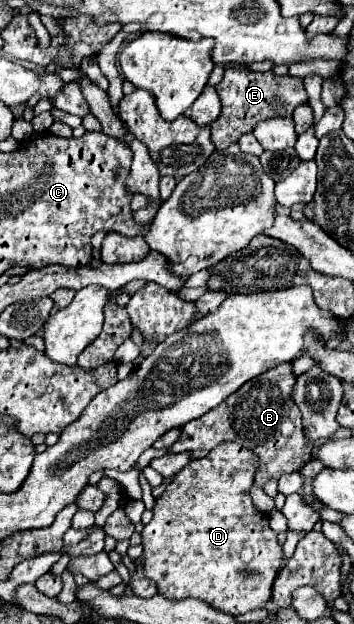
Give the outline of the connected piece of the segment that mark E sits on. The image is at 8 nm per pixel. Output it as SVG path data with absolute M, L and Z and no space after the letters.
M238 66L224 70L224 78L216 86L216 92L222 100L222 114L214 124L210 124L216 150L236 144L240 136L252 132L258 122L266 118L292 118L294 106L302 106L302 102L308 104L308 94L302 78L290 74L276 76L272 72L248 72L240 70Z

